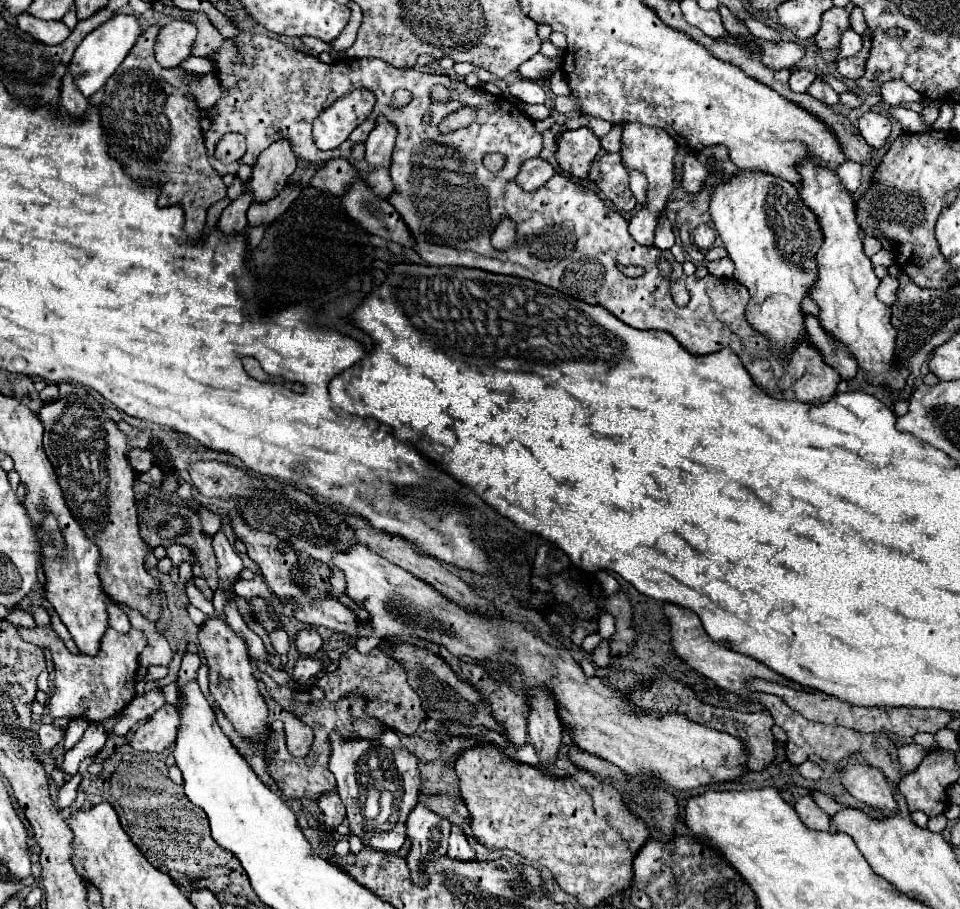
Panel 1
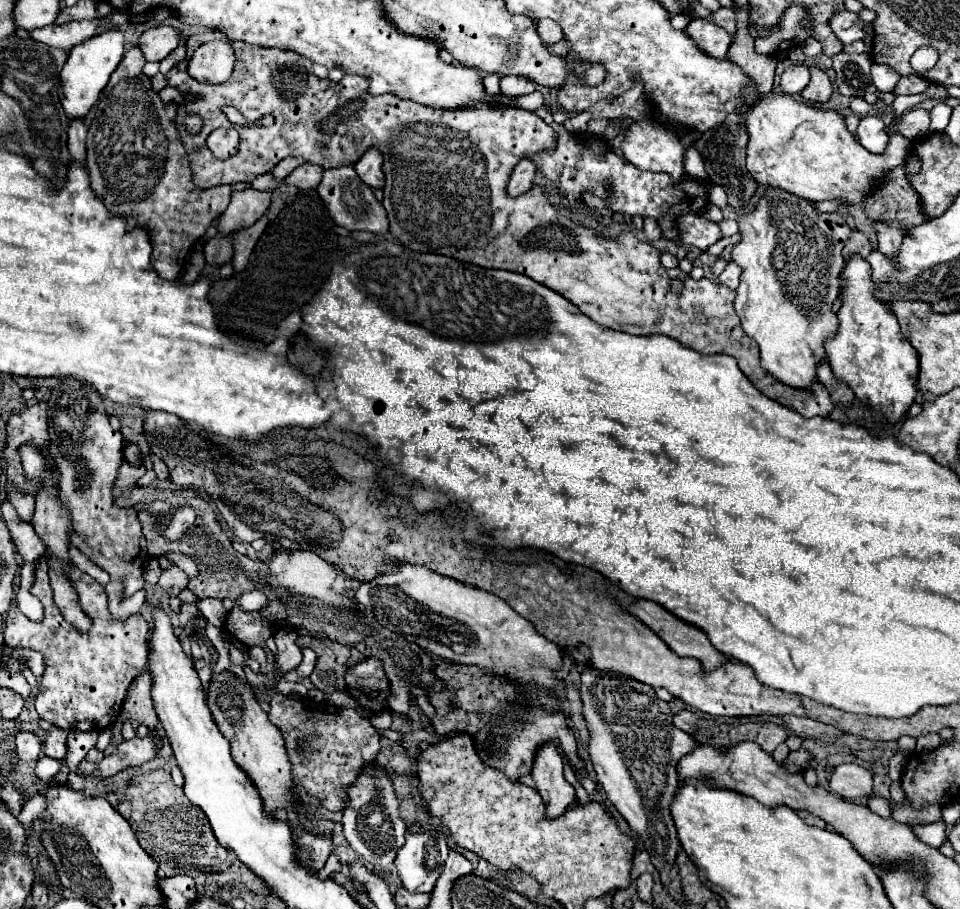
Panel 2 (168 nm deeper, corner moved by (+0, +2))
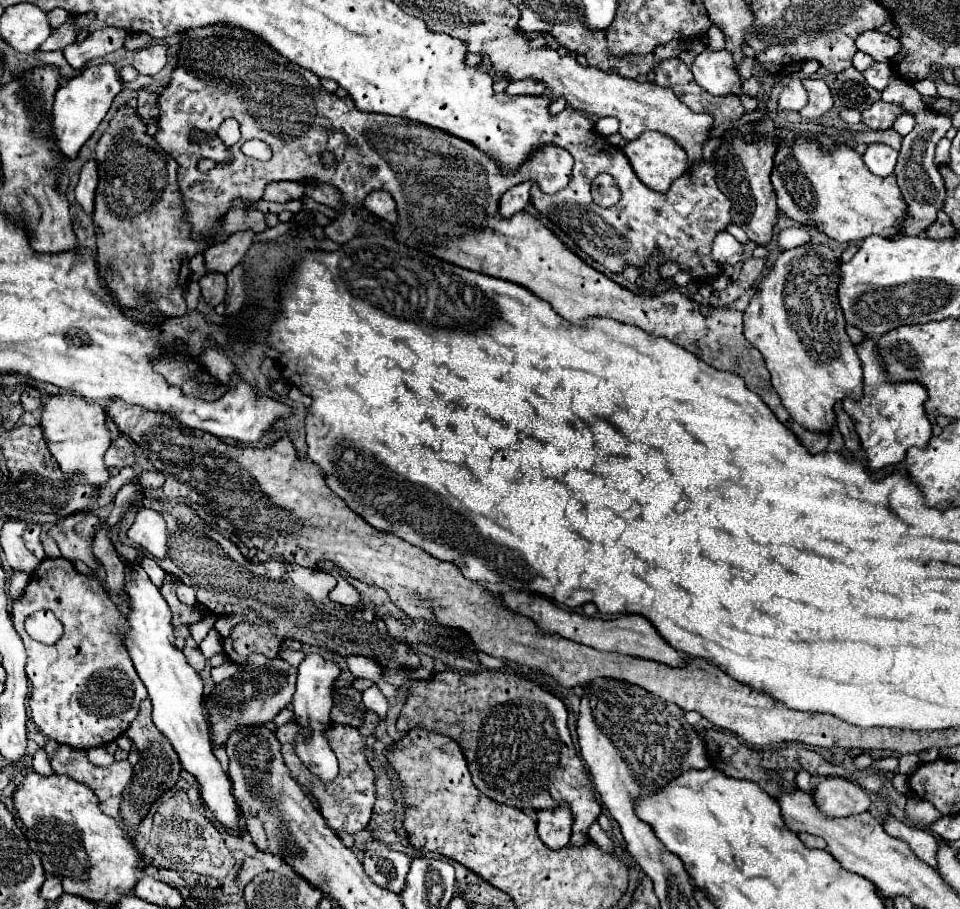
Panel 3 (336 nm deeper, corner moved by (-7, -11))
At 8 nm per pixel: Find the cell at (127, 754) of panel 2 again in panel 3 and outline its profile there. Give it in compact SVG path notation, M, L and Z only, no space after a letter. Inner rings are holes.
M61 745L57 749L51 761L51 767L59 775L65 775L79 783L89 785L99 801L105 801L113 795L121 795L133 775L133 765L127 759L115 761L113 765L103 769L89 763L87 751L71 749L67 745Z

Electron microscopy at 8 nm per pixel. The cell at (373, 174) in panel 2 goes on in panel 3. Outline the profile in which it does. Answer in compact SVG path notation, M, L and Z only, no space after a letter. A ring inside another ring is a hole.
M375 189L371 191L367 197L365 197L365 203L363 203L371 213L375 213L377 217L389 221L389 223L395 223L397 221L397 209L395 209L395 201L393 197L383 191L383 189Z

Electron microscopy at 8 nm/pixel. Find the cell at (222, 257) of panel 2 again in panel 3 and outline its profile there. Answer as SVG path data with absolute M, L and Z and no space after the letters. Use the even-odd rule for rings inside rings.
M207 273L199 279L203 299L211 305L219 305L225 299L227 289L227 277L223 273Z

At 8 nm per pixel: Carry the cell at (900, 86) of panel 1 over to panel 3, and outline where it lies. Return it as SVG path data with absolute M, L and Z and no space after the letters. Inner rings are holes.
M875 63L875 65L871 65L867 71L863 71L863 75L865 75L867 83L869 83L873 89L883 91L883 89L889 85L889 79L891 79L893 71L891 71L889 63Z

